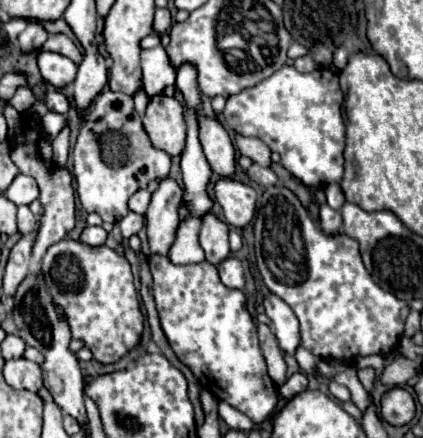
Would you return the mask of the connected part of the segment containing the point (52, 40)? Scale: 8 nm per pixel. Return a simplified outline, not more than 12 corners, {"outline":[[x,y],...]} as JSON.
{"outline":[[52,34],[42,50],[64,54],[80,64],[82,54],[68,36]]}

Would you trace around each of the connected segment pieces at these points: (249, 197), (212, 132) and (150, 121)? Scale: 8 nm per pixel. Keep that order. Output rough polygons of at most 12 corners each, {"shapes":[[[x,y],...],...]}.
{"shapes":[[[232,178],[214,182],[226,224],[242,228],[256,210],[256,192]],[[198,118],[200,144],[218,176],[232,176],[236,158],[226,128]],[[164,94],[150,98],[142,124],[154,148],[182,154],[184,108]]]}

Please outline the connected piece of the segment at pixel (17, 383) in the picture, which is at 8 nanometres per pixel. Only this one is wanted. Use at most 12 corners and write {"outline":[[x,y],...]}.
{"outline":[[26,358],[4,364],[4,380],[18,390],[38,392],[42,370]]}

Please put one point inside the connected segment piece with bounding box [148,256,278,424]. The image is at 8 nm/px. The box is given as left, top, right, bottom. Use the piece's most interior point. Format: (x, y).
(208, 327)

